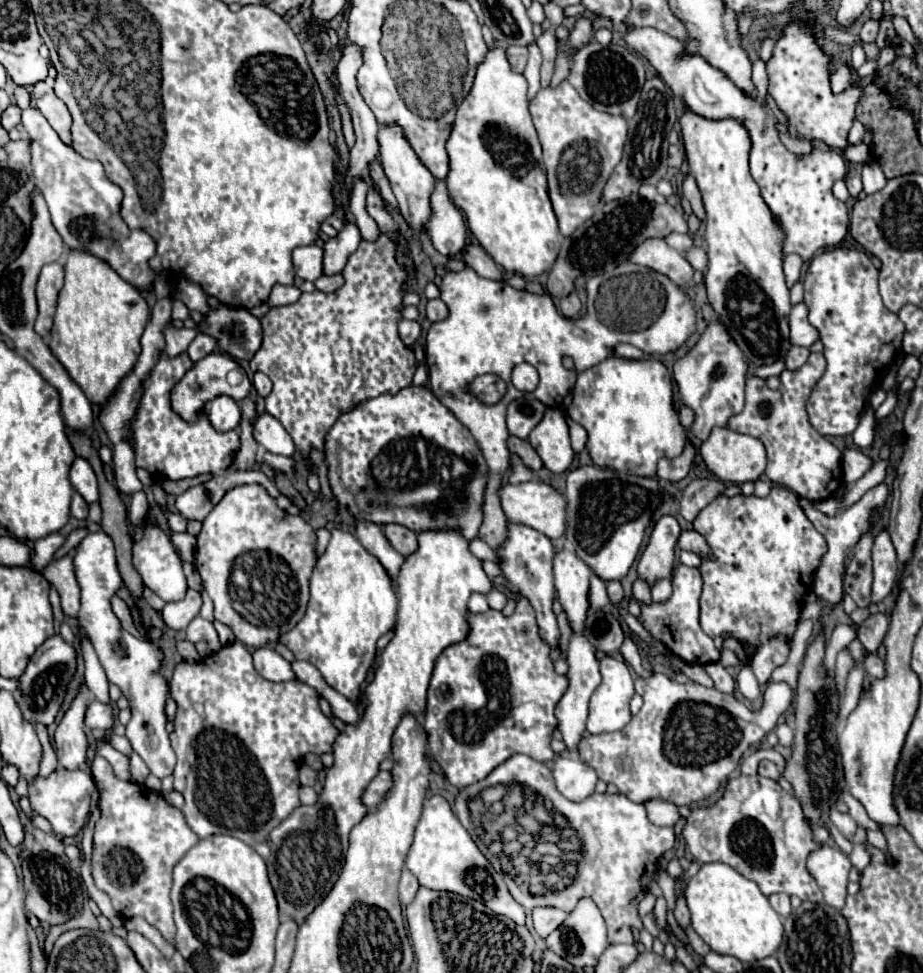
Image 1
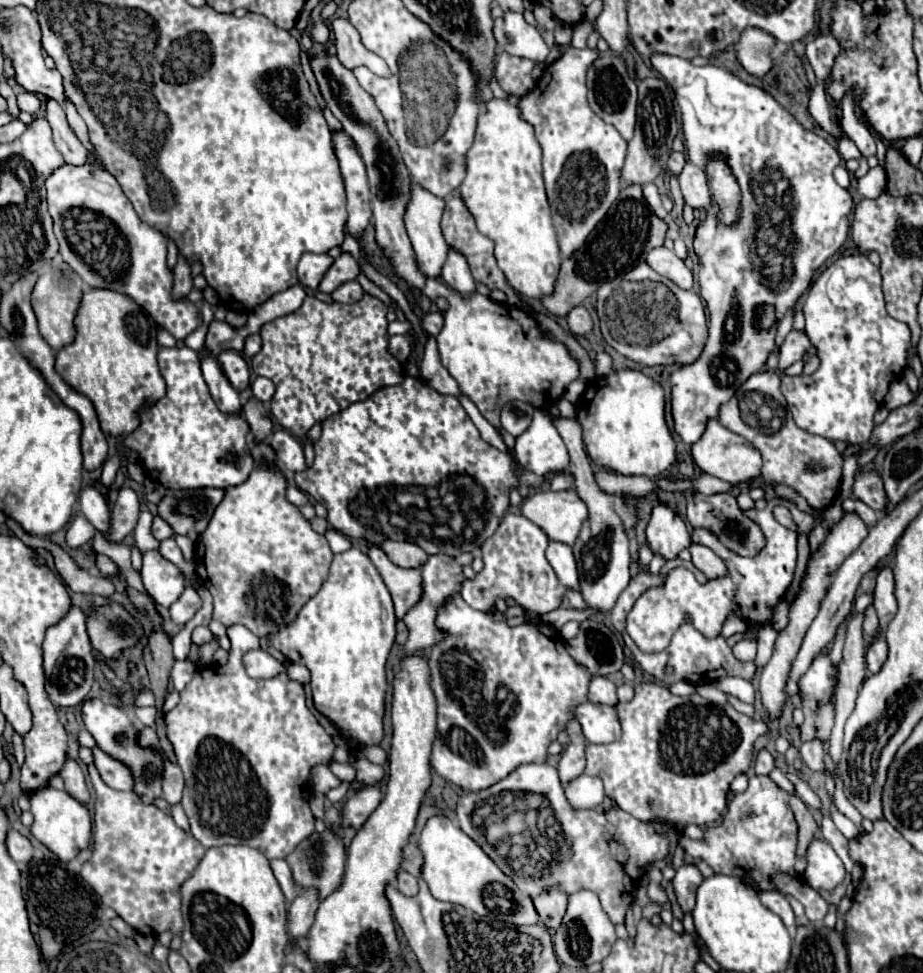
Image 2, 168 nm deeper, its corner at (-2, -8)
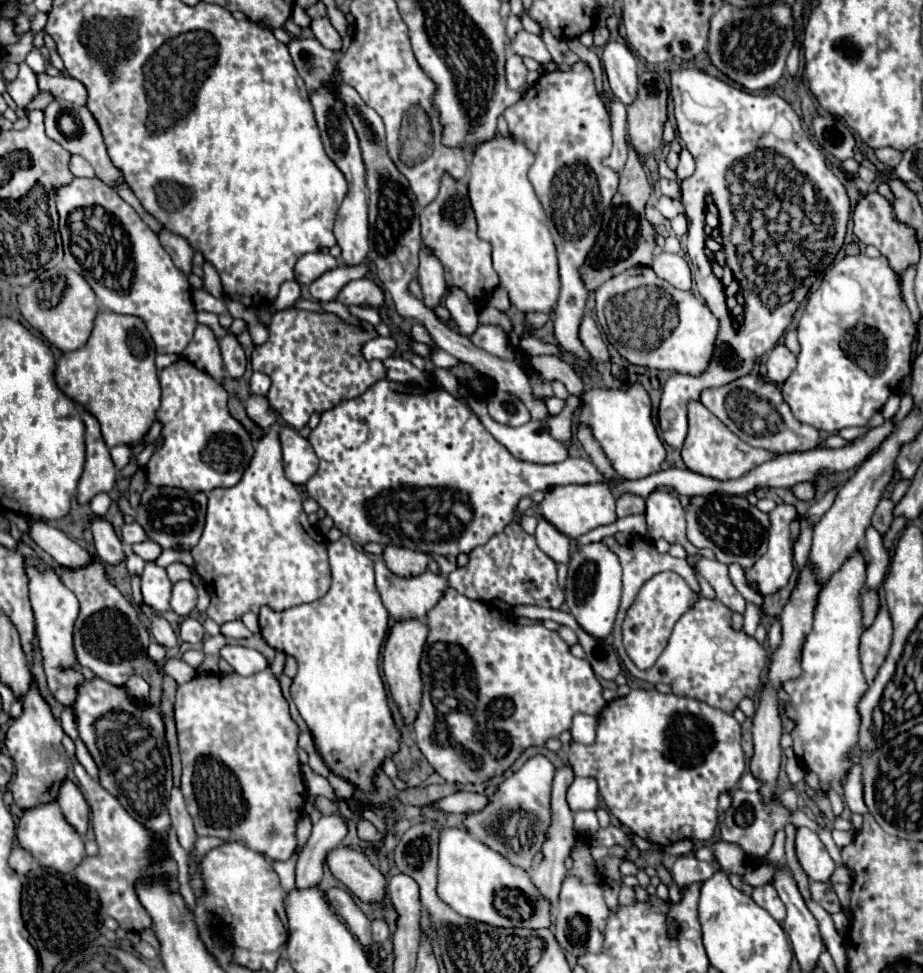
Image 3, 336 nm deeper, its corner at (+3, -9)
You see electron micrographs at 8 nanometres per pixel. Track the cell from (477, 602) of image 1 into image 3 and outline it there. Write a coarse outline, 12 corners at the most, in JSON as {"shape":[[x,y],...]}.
{"shape":[[522,526],[450,572],[456,592],[560,608],[556,562]]}

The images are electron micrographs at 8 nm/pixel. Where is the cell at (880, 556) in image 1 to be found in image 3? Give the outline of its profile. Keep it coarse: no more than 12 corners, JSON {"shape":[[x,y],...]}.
{"shape":[[880,608],[860,640],[866,680],[874,680],[892,642],[892,620]]}

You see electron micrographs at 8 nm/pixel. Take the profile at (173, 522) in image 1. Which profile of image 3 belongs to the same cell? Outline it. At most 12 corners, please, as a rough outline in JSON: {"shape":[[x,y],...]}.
{"shape":[[140,524],[122,526],[122,542],[136,544],[148,540]]}

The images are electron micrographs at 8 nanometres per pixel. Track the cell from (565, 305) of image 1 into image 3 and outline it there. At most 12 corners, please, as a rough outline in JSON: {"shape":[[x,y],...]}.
{"shape":[[586,314],[580,340],[598,362],[608,362],[608,348],[596,322]]}

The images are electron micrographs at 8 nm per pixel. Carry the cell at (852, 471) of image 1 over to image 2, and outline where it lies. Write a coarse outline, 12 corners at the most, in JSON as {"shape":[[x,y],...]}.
{"shape":[[861,469],[853,481],[853,497],[875,511],[885,501],[881,473]]}

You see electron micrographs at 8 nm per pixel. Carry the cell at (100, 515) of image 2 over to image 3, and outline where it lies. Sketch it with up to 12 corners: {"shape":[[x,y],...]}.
{"shape":[[96,518],[92,522],[98,556],[120,564],[126,554],[112,526]]}

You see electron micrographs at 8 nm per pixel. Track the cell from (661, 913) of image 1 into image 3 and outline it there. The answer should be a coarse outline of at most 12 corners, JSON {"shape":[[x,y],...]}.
{"shape":[[618,880],[618,902],[622,906],[634,903],[634,890]]}

